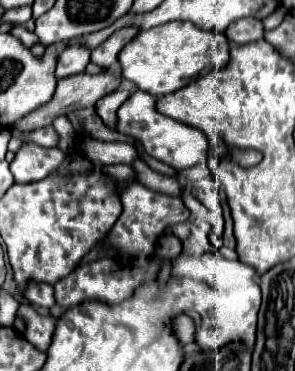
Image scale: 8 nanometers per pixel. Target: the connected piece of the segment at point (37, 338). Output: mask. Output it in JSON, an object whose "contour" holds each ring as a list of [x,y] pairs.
{"contour":[[[20,305],[16,317],[20,317],[20,319],[26,323],[26,329],[24,329],[26,339],[28,339],[38,351],[48,351],[58,321],[56,321],[54,317],[40,315],[32,305]]]}

